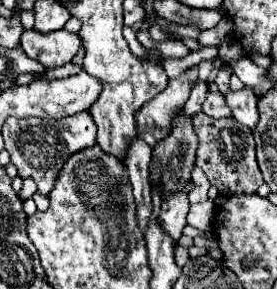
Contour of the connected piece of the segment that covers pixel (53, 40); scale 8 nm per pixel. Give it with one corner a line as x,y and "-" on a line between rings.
29,29
21,35
21,47
45,69
55,69
69,63
79,53
81,39
79,35
65,29
59,29
55,33
39,33
35,29

